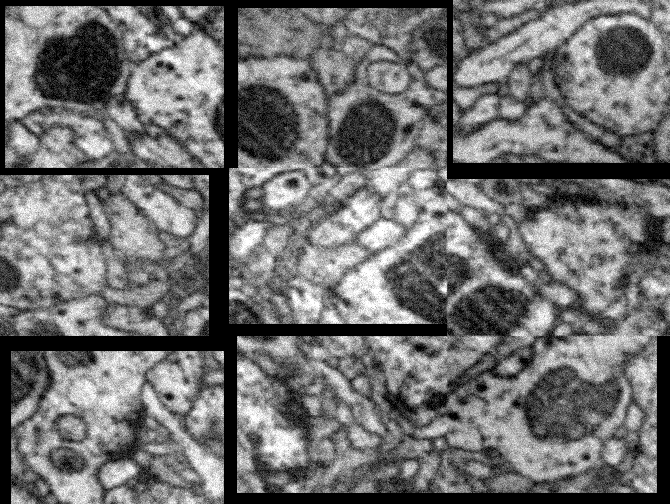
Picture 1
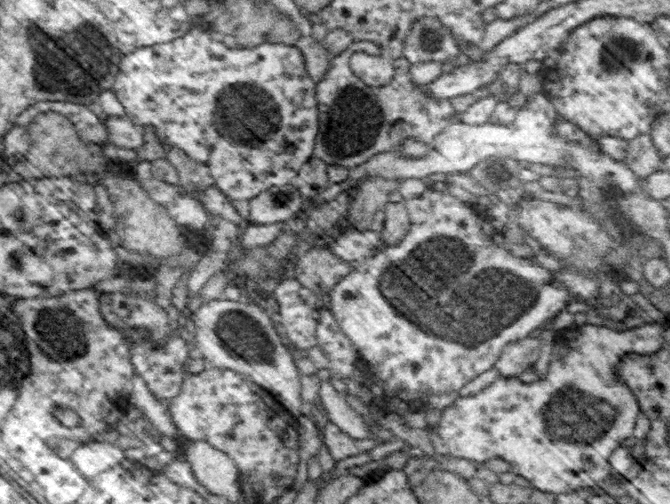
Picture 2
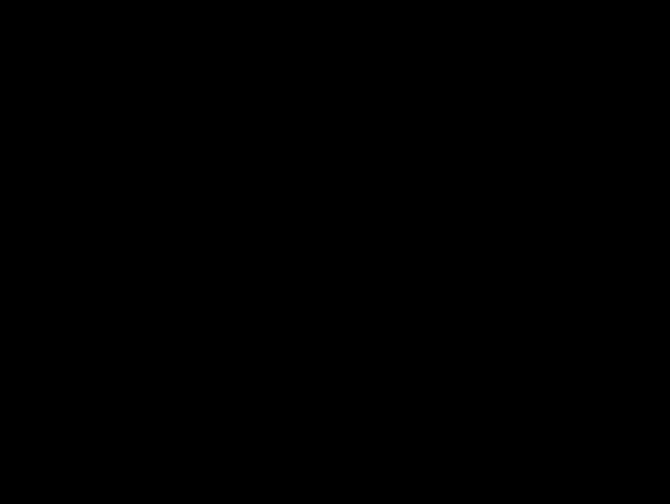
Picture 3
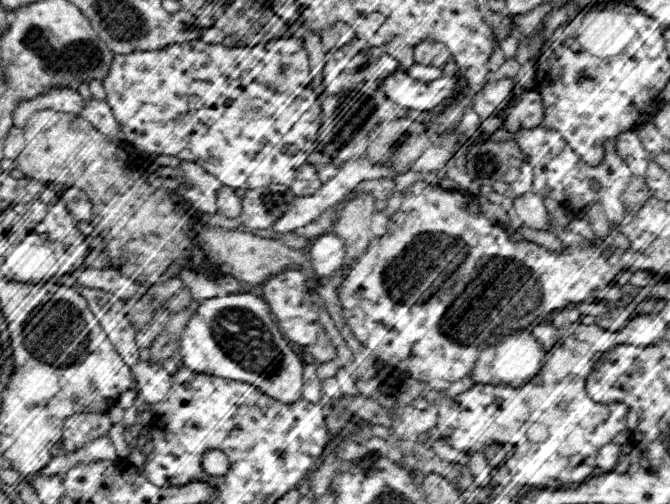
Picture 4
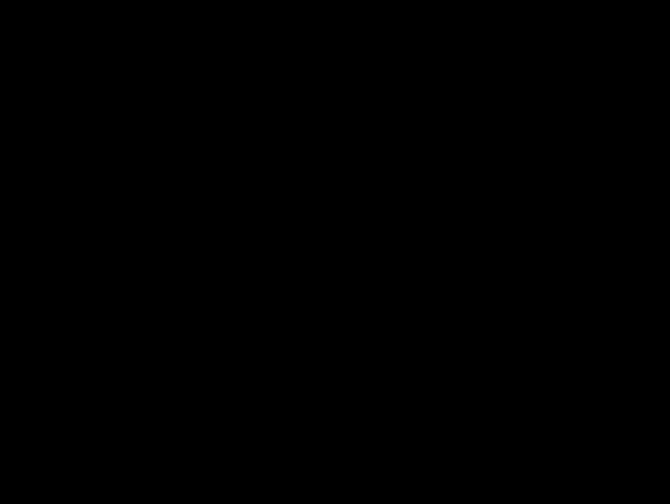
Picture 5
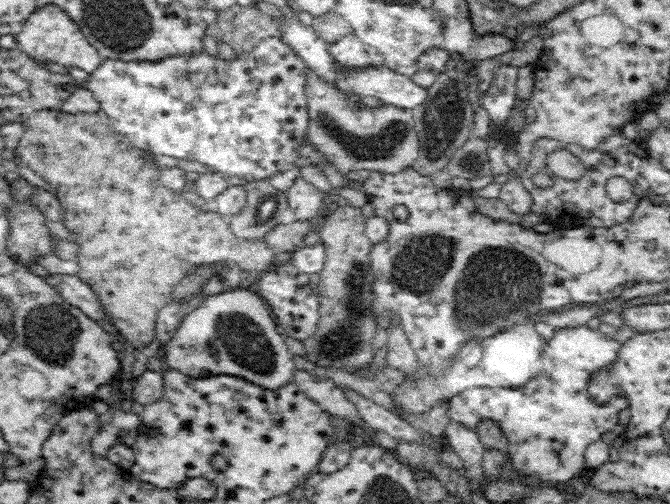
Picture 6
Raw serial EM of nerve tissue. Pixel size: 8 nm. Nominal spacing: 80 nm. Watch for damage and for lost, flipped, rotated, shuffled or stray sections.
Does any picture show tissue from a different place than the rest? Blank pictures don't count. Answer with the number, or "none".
none

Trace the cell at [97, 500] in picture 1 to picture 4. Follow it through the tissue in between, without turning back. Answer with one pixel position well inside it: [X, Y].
[65, 365]

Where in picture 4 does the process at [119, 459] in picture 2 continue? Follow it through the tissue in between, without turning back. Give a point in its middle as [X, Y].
[101, 449]

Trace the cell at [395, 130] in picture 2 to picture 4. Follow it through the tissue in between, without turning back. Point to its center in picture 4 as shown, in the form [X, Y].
[354, 104]

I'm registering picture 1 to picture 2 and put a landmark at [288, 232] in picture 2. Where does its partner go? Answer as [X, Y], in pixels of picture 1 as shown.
[293, 219]

